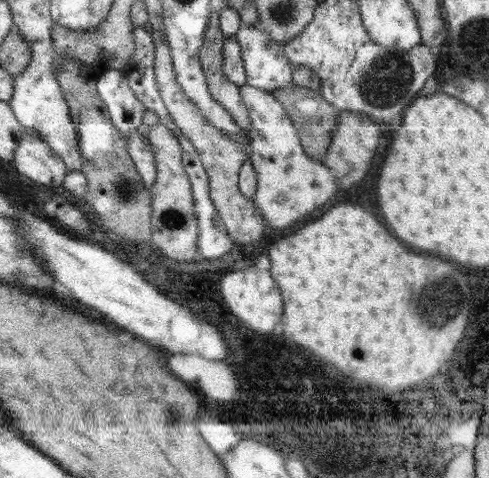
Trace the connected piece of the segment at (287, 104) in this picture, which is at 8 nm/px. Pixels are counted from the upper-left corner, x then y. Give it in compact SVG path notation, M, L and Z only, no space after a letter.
M293 82L273 90L271 94L281 103L283 110L296 128L303 152L312 160L322 163L326 154L326 147L330 143L330 133L333 132L337 121L338 108L329 104L319 91L301 87Z

